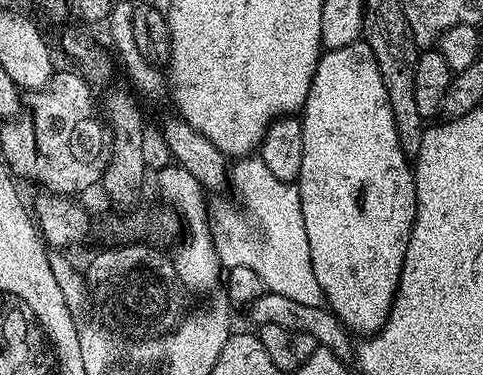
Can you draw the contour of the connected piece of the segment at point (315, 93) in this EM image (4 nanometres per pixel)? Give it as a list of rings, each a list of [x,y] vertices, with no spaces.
[[[359,40],[344,48],[326,50],[323,53],[312,76],[310,91],[306,97],[306,104],[300,111],[300,117],[304,132],[304,160],[300,160],[300,176],[296,185],[300,192],[304,232],[308,232],[308,248],[312,260],[312,272],[316,272],[316,284],[320,284],[325,305],[341,320],[347,331],[355,335],[358,333],[358,336],[376,334],[388,320],[394,297],[398,295],[400,272],[416,216],[416,184],[411,159],[400,148],[400,140],[396,136],[396,120],[392,120],[392,108],[388,104],[388,92],[384,92],[384,80],[380,80],[380,68],[376,64],[376,56],[372,56],[372,48],[368,48],[365,41]]]

